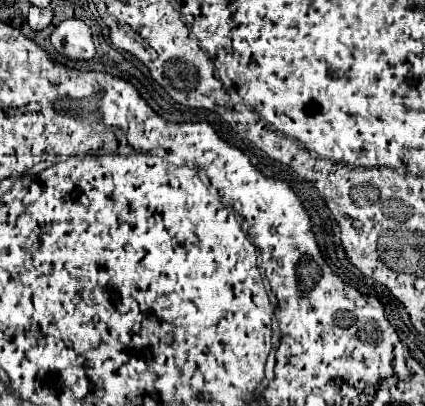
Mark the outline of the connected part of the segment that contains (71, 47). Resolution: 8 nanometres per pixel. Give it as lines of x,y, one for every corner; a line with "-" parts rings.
80,19
62,21
50,35
50,45
64,61
90,61
96,53
92,31

